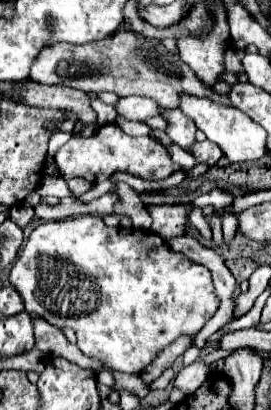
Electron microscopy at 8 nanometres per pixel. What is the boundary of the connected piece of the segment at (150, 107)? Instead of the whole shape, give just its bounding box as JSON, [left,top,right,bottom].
[117,96,163,122]

